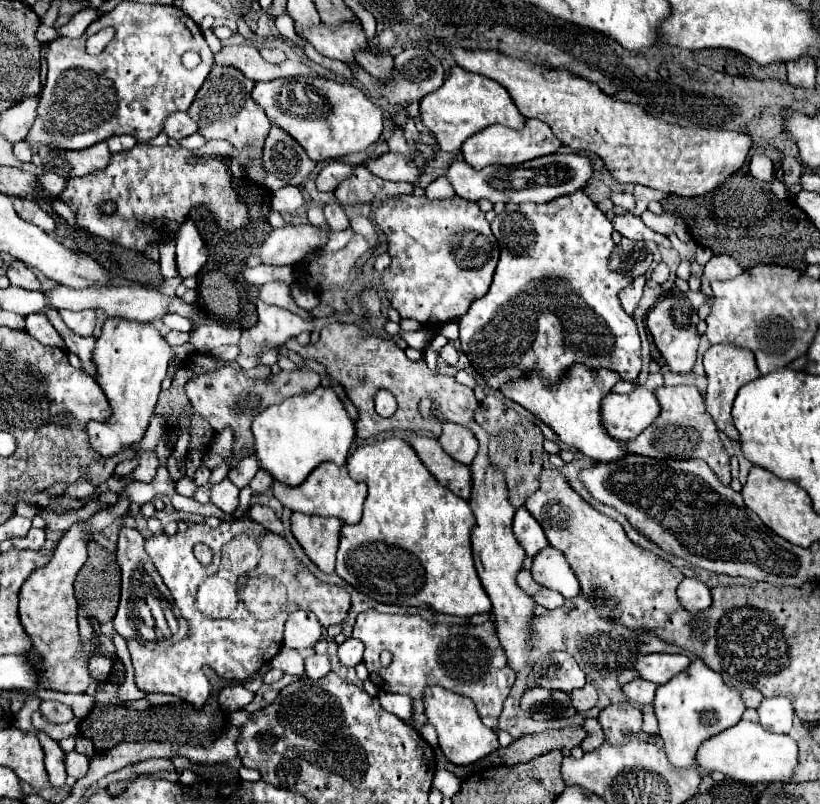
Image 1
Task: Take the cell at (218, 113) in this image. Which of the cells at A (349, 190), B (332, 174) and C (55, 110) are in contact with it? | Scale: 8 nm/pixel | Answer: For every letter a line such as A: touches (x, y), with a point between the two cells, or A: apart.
A: apart
B: apart
C: touches (200, 86)

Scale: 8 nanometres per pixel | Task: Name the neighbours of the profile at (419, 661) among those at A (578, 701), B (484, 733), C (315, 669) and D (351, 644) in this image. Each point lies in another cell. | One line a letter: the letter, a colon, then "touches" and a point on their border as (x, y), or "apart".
A: apart
B: touches (460, 695)
C: apart
D: touches (363, 644)

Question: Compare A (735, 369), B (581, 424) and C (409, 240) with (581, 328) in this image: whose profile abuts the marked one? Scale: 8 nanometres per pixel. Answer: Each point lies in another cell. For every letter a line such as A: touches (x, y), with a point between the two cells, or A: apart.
A: apart
B: touches (572, 368)
C: touches (492, 276)

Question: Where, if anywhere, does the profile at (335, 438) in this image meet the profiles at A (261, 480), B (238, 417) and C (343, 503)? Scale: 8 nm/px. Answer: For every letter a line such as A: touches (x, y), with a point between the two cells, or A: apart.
A: touches (267, 473)
B: touches (271, 405)
C: touches (309, 475)

